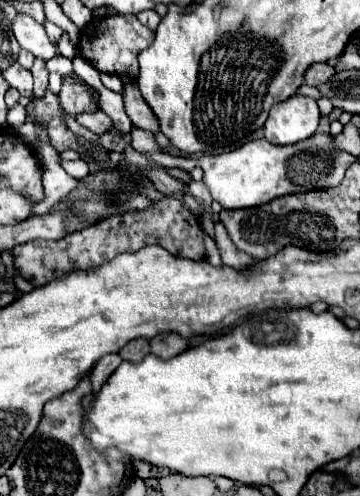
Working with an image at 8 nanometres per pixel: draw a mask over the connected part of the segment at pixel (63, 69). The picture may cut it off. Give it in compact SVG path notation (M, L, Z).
M64 56L50 58L50 60L46 62L46 66L48 66L50 72L58 72L62 78L64 78L64 76L70 76L70 74L74 72L74 68L72 68L72 58L64 58Z

